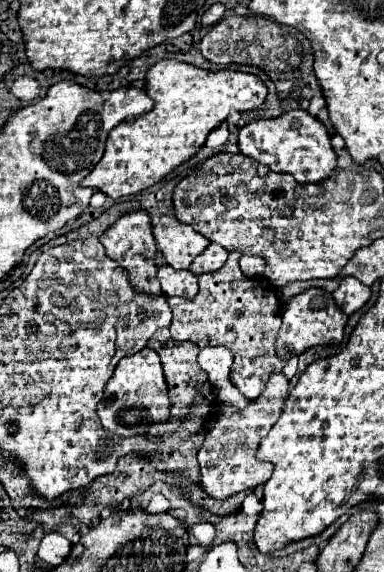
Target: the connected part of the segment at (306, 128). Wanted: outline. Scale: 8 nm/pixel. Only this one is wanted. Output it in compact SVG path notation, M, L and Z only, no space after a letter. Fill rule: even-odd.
M304 109L286 111L274 119L250 121L238 133L238 147L244 155L268 165L272 171L294 175L298 183L318 183L336 167L336 153L326 127Z

